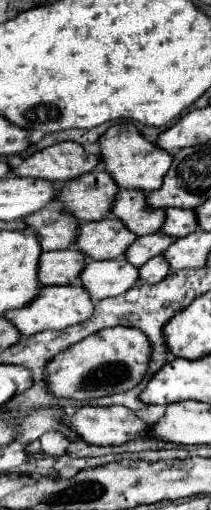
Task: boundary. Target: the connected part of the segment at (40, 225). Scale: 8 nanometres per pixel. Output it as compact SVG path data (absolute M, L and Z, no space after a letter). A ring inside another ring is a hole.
M57 205L43 207L33 215L25 217L25 225L33 227L37 239L41 239L43 251L67 249L73 245L77 235L77 219L65 215Z

